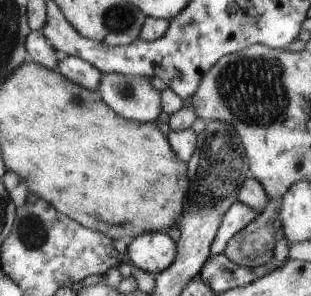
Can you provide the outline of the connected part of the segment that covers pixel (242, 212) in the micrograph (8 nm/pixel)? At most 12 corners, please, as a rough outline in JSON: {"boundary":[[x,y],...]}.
{"boundary":[[240,201],[224,212],[211,255],[222,255],[230,238],[256,221],[258,209]]}

